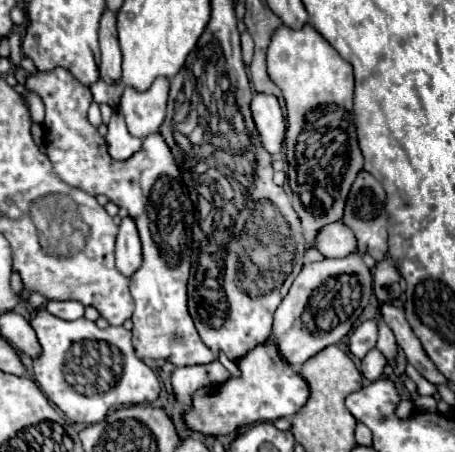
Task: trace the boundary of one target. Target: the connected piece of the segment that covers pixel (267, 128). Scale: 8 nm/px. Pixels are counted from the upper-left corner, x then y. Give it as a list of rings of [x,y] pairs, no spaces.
[[[255,93],[251,101],[251,111],[263,147],[271,155],[279,153],[285,139],[285,119],[277,97],[267,93]]]

